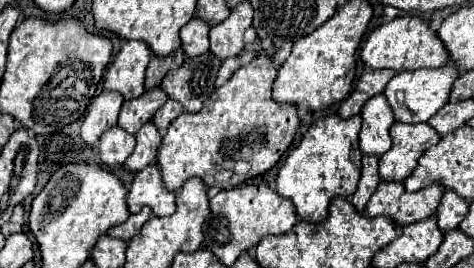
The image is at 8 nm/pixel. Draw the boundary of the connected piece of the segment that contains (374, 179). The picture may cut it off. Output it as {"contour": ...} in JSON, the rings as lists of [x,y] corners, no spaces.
{"contour":[[[363,155],[363,169],[361,169],[361,179],[357,185],[357,191],[353,193],[353,197],[349,199],[351,205],[355,207],[357,213],[363,213],[367,201],[371,199],[371,195],[375,193],[377,185],[381,183],[379,171],[377,171],[377,157],[375,155]]]}

